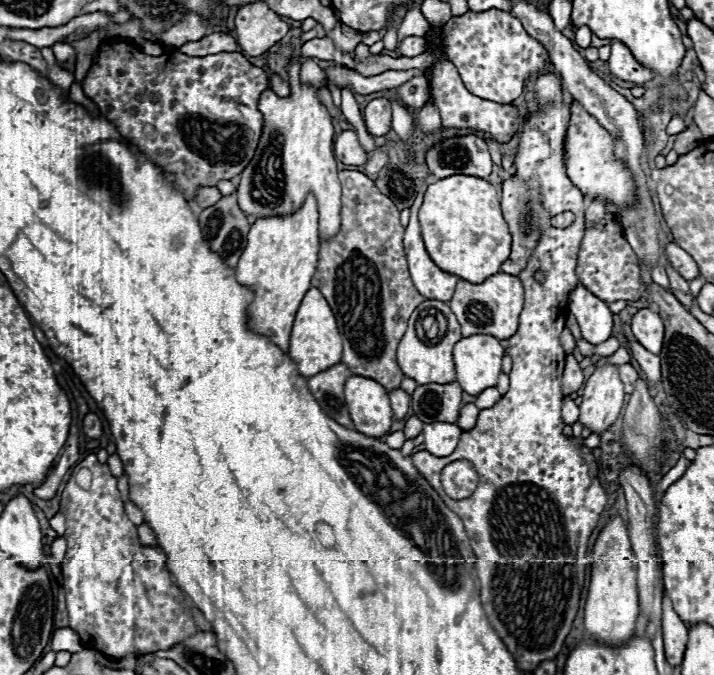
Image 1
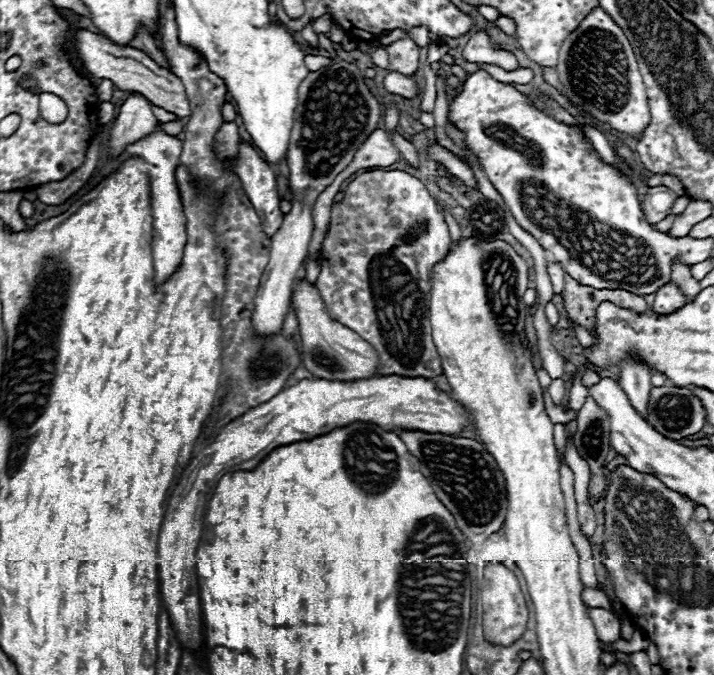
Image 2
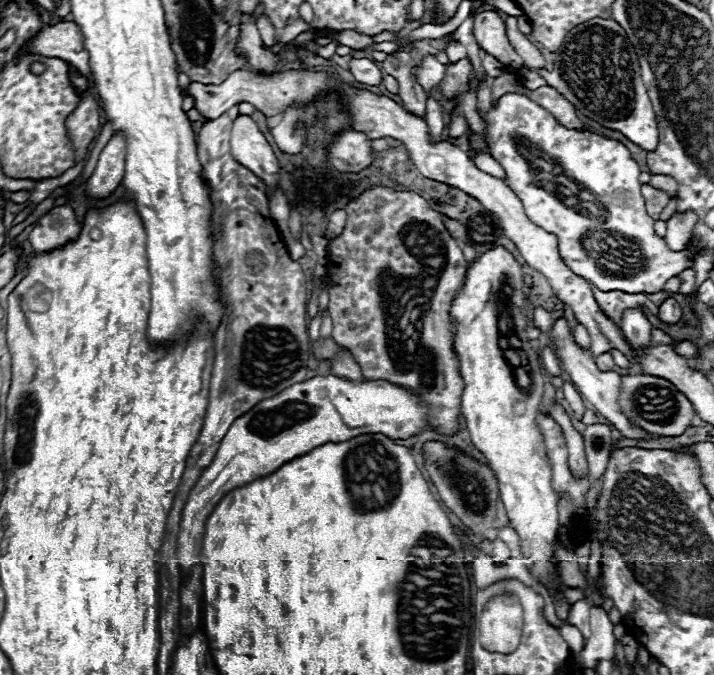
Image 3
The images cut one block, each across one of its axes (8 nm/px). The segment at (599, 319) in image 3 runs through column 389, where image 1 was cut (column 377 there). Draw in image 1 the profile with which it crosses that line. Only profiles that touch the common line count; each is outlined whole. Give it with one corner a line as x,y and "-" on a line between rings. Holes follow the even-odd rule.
374,98
364,110
364,122
370,136
384,136
390,130
392,110
386,98

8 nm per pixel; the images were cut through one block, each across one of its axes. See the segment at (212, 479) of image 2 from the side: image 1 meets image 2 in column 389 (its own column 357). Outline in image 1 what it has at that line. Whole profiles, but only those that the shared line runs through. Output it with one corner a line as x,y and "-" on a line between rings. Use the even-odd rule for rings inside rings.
350,376
344,386
350,418
358,432
380,438
392,426
392,408
382,384
362,376

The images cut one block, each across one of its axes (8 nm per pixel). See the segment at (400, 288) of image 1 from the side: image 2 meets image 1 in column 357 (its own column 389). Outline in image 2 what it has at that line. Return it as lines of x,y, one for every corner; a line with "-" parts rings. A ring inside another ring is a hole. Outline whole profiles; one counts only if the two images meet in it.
368,170
352,180
342,202
332,204
328,232
320,248
320,274
316,288
334,320
354,330
374,346
380,356
380,374
424,376
434,380
442,374
442,360
432,342
430,328
430,268
450,250
450,234
440,208
428,188
412,174
402,170

